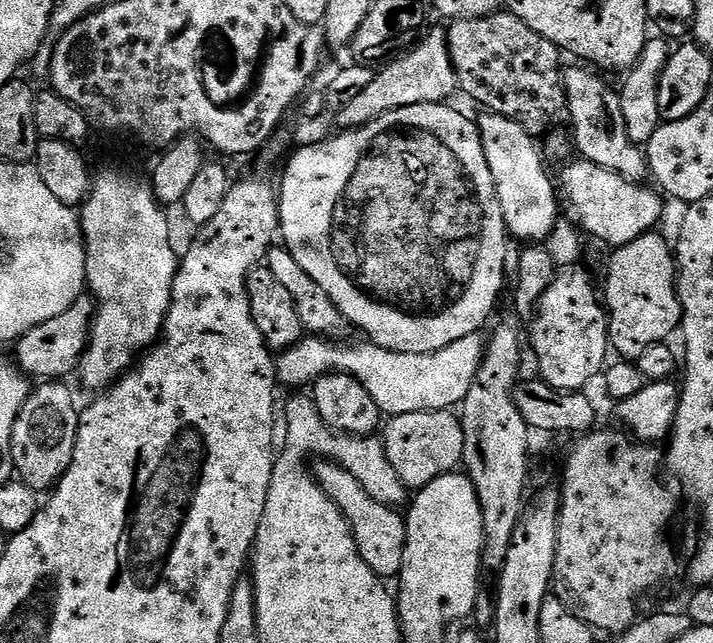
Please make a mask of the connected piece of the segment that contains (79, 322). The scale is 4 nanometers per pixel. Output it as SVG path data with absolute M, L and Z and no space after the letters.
M91 295L79 296L74 306L65 308L58 318L50 322L42 322L42 326L34 326L34 330L27 332L24 337L15 341L16 356L15 363L20 370L30 378L44 376L45 381L56 382L61 378L77 371L80 366L80 359L88 349L88 337L92 331L92 318L94 315L94 301Z

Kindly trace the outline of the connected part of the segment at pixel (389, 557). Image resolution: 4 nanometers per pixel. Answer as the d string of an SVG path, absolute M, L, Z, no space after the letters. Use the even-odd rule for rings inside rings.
M323 458L317 459L315 464L316 480L322 486L325 494L344 511L344 516L354 534L354 542L358 546L358 554L362 554L362 562L366 562L366 566L370 566L370 570L374 570L376 576L399 577L406 554L408 525L405 517L401 513L399 516L392 509L395 507L391 503L374 499L362 486L362 482L358 482L358 478L354 478L354 474L350 474L350 470L346 470L342 465Z

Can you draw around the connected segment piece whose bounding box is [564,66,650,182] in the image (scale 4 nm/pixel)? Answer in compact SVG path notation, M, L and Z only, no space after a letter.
M591 67L564 68L564 99L566 116L572 119L570 135L574 148L583 159L617 172L622 178L644 182L649 179L648 157L643 147L637 146L630 138L630 130L626 130L626 117L622 114L622 102L619 91L611 88Z

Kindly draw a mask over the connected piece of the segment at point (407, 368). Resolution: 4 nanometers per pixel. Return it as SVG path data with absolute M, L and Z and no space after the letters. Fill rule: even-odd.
M475 332L466 338L458 338L458 342L450 342L450 346L442 350L402 354L379 348L371 342L364 342L361 348L351 348L348 342L305 338L288 351L279 353L276 378L281 385L296 388L292 390L304 390L327 372L345 372L356 376L358 382L370 390L370 396L378 402L385 417L415 412L447 412L463 405L466 394L470 394L470 386L474 386L474 378L482 366L485 343L485 337Z

